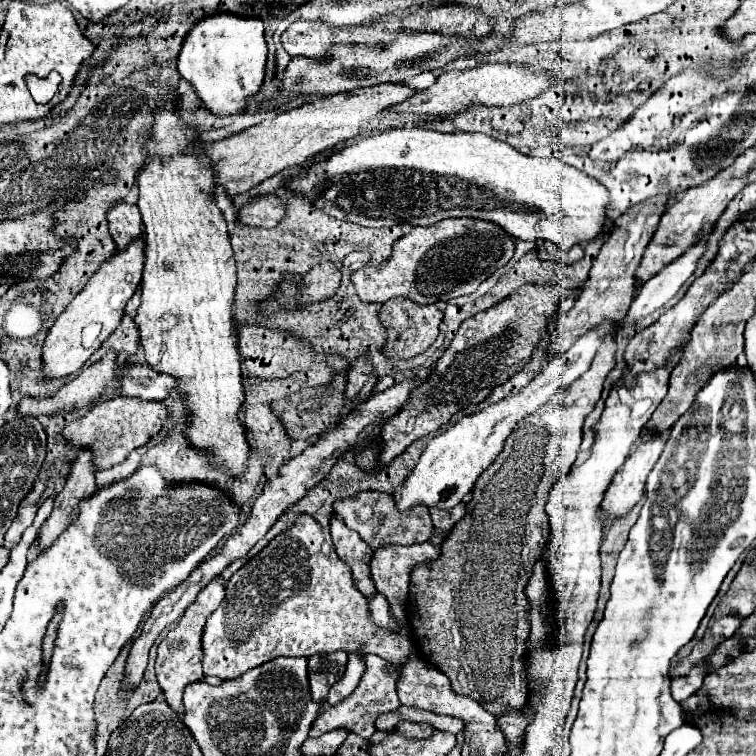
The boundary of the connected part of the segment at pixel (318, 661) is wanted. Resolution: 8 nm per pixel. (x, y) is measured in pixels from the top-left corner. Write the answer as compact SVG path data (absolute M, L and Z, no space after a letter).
M334 651L334 653L318 653L308 659L308 679L310 679L310 693L312 701L318 705L326 703L326 695L330 687L342 679L348 663L346 651Z

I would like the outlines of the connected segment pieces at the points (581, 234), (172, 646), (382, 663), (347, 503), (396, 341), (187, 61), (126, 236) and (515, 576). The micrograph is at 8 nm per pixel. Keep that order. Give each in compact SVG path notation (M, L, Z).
M388 129L378 135L362 137L360 141L330 153L328 159L324 157L322 161L312 163L306 173L286 179L284 185L294 195L304 195L310 199L318 211L364 227L392 227L398 223L426 227L448 217L474 217L496 223L514 239L548 239L562 251L568 251L574 243L596 237L600 231L604 231L608 219L608 191L596 179L558 159L524 155L508 143L482 133Z
M218 575L216 579L212 579L212 583L208 583L208 587L204 587L200 591L200 595L196 597L196 601L186 609L186 615L180 617L180 623L168 631L168 635L160 641L158 645L158 657L156 657L156 675L158 675L158 683L162 687L162 691L166 693L166 703L170 703L170 707L174 707L176 713L182 713L182 691L188 683L202 679L202 631L204 631L204 623L208 619L208 615L212 611L218 609L218 605L224 599L224 585L222 585L222 575Z
M368 655L366 657L366 675L362 675L362 683L358 685L358 691L354 691L354 695L350 695L350 699L344 699L342 705L322 711L310 729L310 737L320 737L332 729L344 727L348 731L354 731L362 739L370 739L374 735L376 717L400 707L400 699L396 695L398 677L400 677L400 667L390 664L390 661L386 661L378 655Z
M358 491L352 497L344 497L334 501L334 513L352 529L356 531L362 541L370 545L372 551L384 545L414 545L426 541L426 535L430 535L432 519L428 509L422 505L414 505L408 511L398 511L396 497L382 491Z
M390 299L382 303L382 309L378 313L380 323L386 327L386 343L390 347L390 353L384 353L390 361L408 361L418 355L422 355L438 337L438 327L442 321L442 311L438 311L436 305L420 305L410 299Z
M218 11L198 19L184 35L178 53L178 73L194 85L198 97L212 113L228 115L242 111L246 105L244 99L260 91L266 55L268 49L260 17Z
M124 201L112 203L112 207L108 207L106 211L106 221L110 235L118 243L118 249L126 247L132 237L138 237L142 233L142 219L136 205Z
M610 339L610 343L606 343L594 357L590 371L578 377L574 385L556 391L546 405L516 423L500 455L478 477L472 501L466 503L466 515L454 525L450 539L442 545L440 557L432 563L416 565L412 571L406 615L410 629L414 631L412 639L418 639L416 647L420 649L422 659L444 671L458 695L470 695L494 715L506 711L510 705L520 709L528 699L528 679L522 665L530 633L524 587L530 577L530 567L542 555L546 537L550 535L548 513L544 507L554 487L554 479L562 479L576 461L582 443L582 423L600 399L604 379L614 367L614 351L616 343Z

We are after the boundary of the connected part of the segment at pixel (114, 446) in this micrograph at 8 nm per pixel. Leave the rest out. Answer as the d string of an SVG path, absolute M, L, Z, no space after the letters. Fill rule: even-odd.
M116 397L106 403L94 405L86 415L74 419L66 429L64 437L70 443L70 451L66 461L74 461L74 447L90 445L94 449L94 465L96 469L108 469L122 463L128 453L136 447L148 443L154 435L160 433L164 423L168 421L168 407L162 401L144 401L138 397Z

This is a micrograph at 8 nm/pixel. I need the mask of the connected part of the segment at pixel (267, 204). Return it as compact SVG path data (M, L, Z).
M266 195L262 199L254 199L252 203L240 209L240 221L254 227L274 227L284 217L284 209L276 195Z

